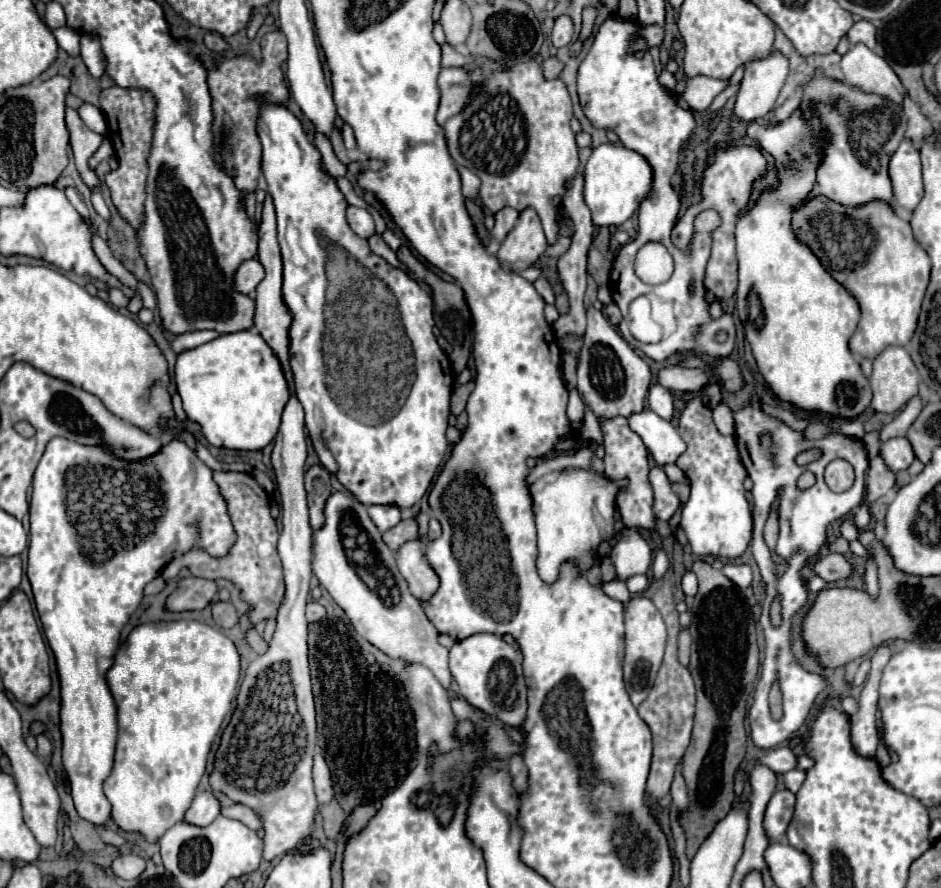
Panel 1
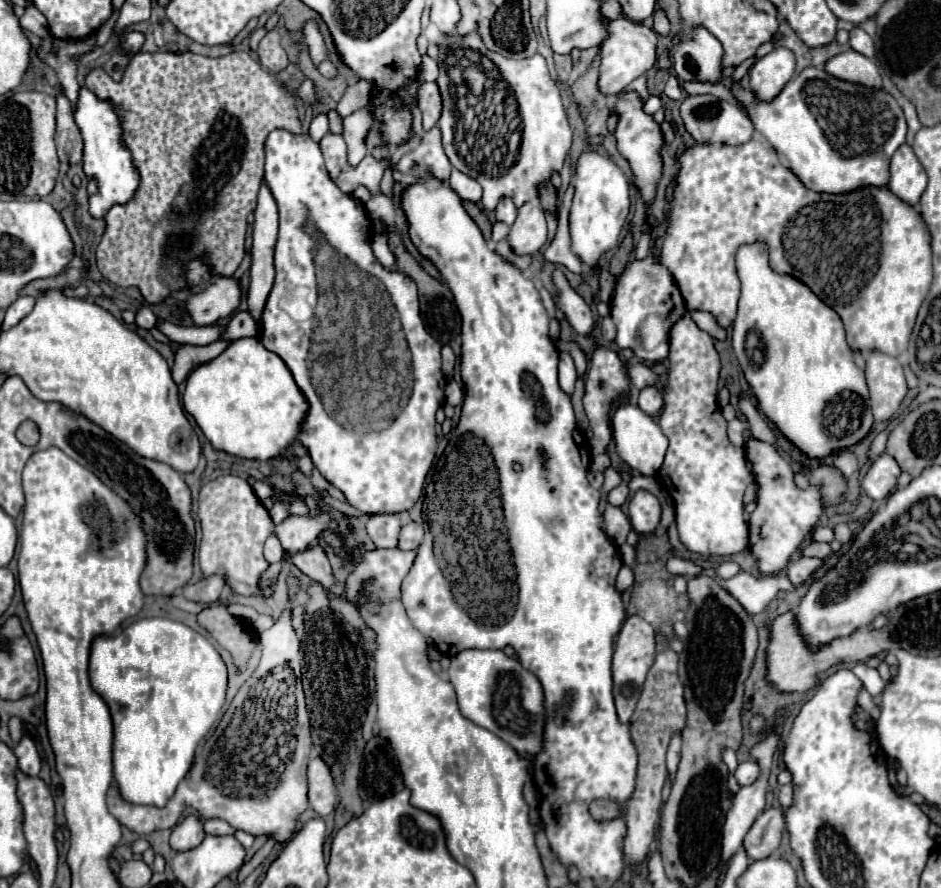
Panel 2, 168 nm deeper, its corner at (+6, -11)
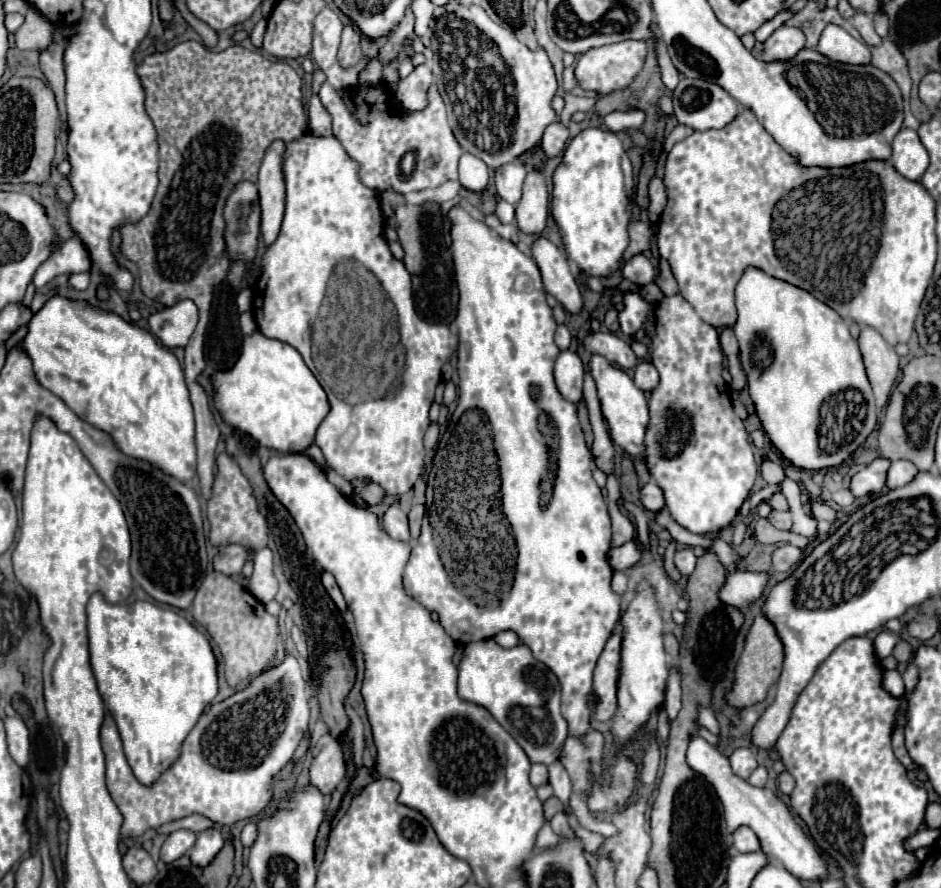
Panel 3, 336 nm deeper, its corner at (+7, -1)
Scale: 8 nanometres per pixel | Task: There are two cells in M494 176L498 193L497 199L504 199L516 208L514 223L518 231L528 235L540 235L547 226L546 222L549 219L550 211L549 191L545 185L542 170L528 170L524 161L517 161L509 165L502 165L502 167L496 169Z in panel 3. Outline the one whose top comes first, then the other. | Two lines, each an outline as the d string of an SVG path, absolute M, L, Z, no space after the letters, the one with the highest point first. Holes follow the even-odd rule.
M524 161L502 165L502 167L496 169L494 176L498 193L497 199L504 199L512 206L518 204L523 193L527 172L528 168L525 166Z
M528 170L523 193L515 204L515 224L519 232L540 235L549 219L550 197L541 171Z

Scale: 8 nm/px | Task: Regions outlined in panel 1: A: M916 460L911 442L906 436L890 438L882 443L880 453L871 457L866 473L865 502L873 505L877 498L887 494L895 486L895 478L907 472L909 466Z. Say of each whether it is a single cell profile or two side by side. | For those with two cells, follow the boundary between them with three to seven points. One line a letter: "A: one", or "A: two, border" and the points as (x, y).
A: two, border (880, 453), (884, 462), (898, 474)

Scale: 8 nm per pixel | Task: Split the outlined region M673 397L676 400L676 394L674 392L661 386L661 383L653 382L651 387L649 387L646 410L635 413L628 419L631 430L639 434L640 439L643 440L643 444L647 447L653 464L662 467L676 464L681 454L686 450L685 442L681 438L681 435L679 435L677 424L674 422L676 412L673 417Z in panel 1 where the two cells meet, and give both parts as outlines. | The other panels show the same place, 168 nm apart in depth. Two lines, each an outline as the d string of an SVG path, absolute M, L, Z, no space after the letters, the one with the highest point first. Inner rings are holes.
M653 382L651 387L649 387L649 395L646 399L647 408L661 416L663 420L674 422L676 412L673 417L673 397L676 400L676 394L674 392L661 386L661 383Z
M646 408L628 419L629 427L639 434L650 453L653 464L665 467L676 464L686 445L679 435L677 424L667 422L661 416Z

